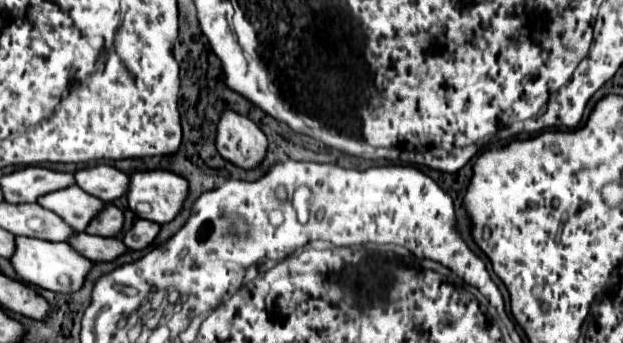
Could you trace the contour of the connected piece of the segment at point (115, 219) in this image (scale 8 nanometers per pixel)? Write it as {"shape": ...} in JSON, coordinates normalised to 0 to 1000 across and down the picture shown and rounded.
{"shape":[[[172,598],[169,615],[143,650],[140,679],[159,685],[159,691],[188,691],[197,668],[197,650],[201,650],[197,621],[185,598]]]}

